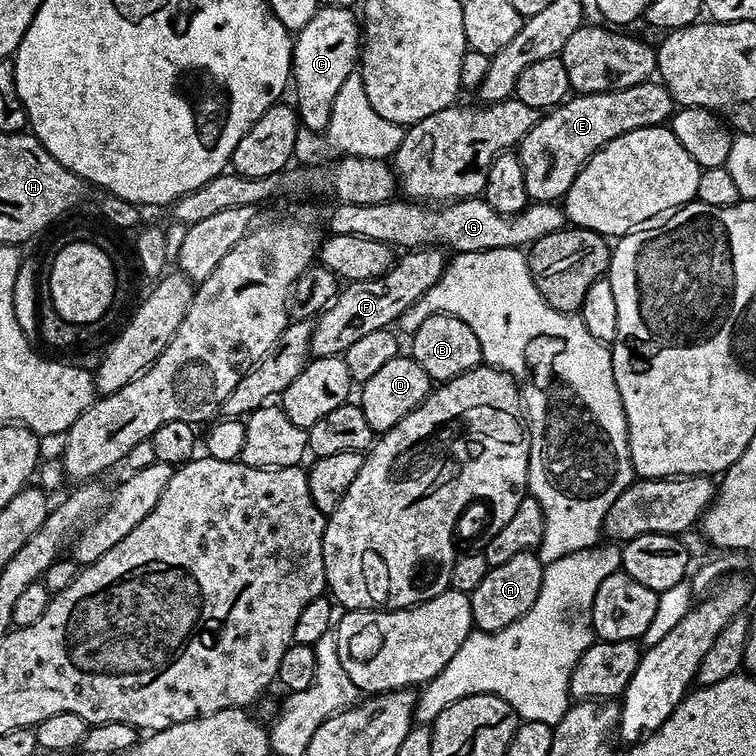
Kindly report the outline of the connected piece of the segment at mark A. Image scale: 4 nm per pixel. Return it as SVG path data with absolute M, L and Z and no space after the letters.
M535 551L514 554L510 562L489 568L486 578L470 593L472 597L472 623L481 632L497 632L510 622L522 618L535 604L543 582L545 561L536 557Z

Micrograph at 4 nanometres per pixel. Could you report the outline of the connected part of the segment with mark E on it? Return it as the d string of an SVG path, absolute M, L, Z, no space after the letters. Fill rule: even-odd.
M655 79L624 88L621 92L576 94L563 104L545 111L534 130L530 130L530 134L526 134L526 138L522 138L518 145L529 201L559 201L570 190L574 178L584 169L586 161L599 148L624 132L663 125L673 111L674 101L668 87Z

